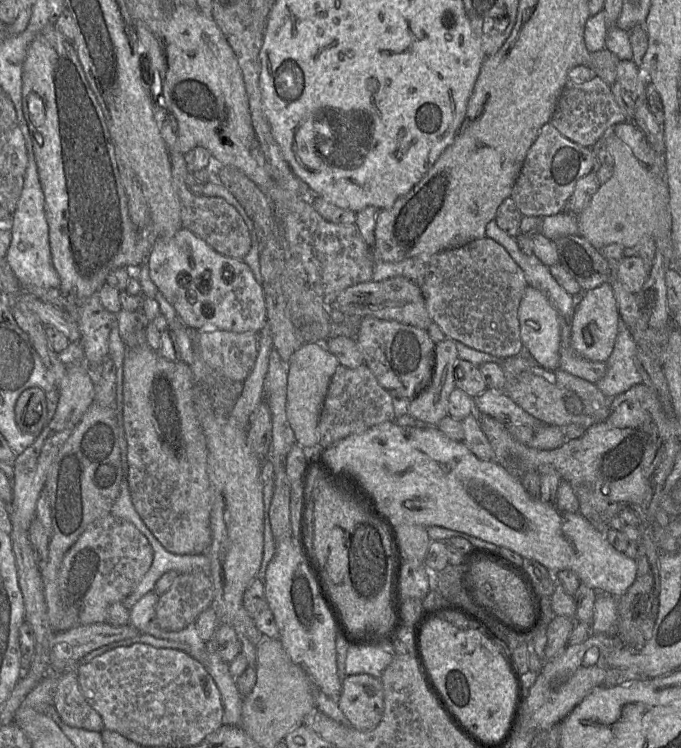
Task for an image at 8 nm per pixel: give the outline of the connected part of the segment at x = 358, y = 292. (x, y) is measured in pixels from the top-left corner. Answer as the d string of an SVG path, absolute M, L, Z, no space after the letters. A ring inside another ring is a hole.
M397 276L383 281L358 283L342 291L330 311L340 311L345 317L372 316L380 320L397 321L428 330L433 322L420 288L411 280Z

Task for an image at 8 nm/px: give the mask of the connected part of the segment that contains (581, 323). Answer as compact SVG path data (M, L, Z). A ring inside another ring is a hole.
M611 283L584 293L582 301L576 306L571 326L571 345L583 358L596 362L606 362L612 354L619 331L619 312L617 300Z

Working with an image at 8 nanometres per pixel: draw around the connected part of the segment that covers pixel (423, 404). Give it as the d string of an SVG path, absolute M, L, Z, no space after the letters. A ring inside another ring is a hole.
M445 339L436 344L431 384L412 399L409 407L411 416L434 427L448 416L449 396L455 389L455 363L458 359L454 341Z

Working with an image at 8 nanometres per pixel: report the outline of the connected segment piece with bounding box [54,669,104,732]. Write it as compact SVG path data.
M69 669L59 674L54 697L54 707L61 720L75 728L93 732L101 732L104 723L84 698L75 669Z

